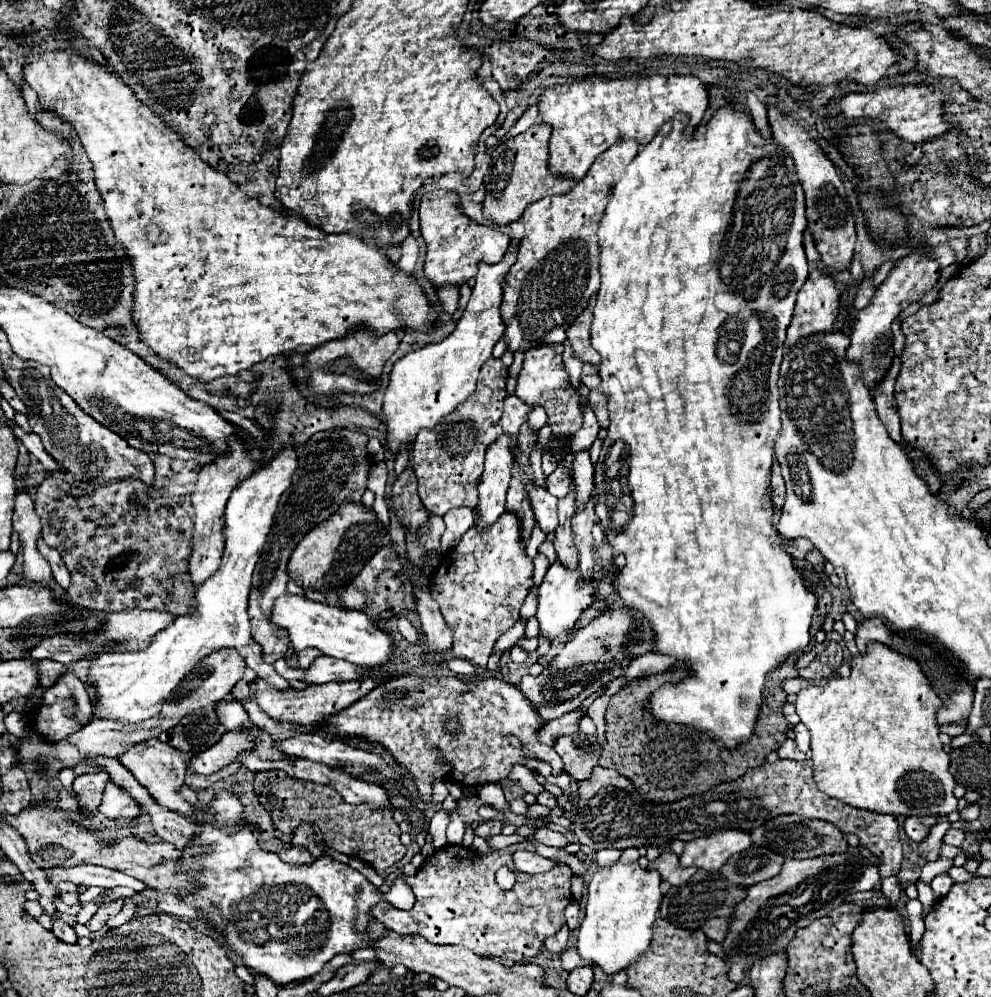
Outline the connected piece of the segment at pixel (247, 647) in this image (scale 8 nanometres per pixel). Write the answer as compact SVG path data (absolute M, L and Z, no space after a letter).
M282 448L276 460L250 474L232 492L226 504L226 524L222 528L222 564L214 572L214 576L208 578L206 584L198 586L190 612L176 616L164 630L150 638L148 646L140 648L138 652L104 652L92 662L88 678L96 686L96 716L120 722L140 722L152 718L160 712L162 704L168 700L170 692L178 686L178 682L186 674L190 674L194 664L218 648L236 648L244 656L246 664L258 674L258 678L262 678L266 684L274 686L280 692L290 690L290 684L270 664L262 660L260 646L252 642L246 608L252 570L270 532L278 500L288 488L290 478L296 470L296 458L298 454L294 448Z

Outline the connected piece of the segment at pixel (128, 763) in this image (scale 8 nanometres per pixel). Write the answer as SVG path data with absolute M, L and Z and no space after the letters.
M148 738L140 744L134 744L128 748L126 754L122 754L118 758L122 762L122 766L126 766L134 778L138 778L138 782L142 786L146 786L146 790L150 790L150 794L154 794L154 798L158 800L158 804L168 806L170 810L176 810L180 814L190 814L190 806L186 806L182 802L182 798L178 798L178 794L174 794L174 790L178 790L178 786L184 784L184 770L186 770L186 762L190 760L188 754L182 754L180 750L174 750L172 746L160 742L158 738Z

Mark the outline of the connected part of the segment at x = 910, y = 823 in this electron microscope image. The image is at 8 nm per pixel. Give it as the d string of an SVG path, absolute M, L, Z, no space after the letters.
M906 818L904 832L910 840L922 842L934 826L936 826L936 818Z

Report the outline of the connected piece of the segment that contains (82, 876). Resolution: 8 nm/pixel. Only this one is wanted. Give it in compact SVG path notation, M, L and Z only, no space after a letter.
M82 864L82 866L74 866L74 868L46 868L44 870L50 878L52 884L60 884L64 880L70 880L74 884L86 884L86 886L98 886L98 888L114 888L117 886L130 887L135 891L141 891L147 887L142 881L130 878L126 874L108 870L108 868L100 868L94 864Z

